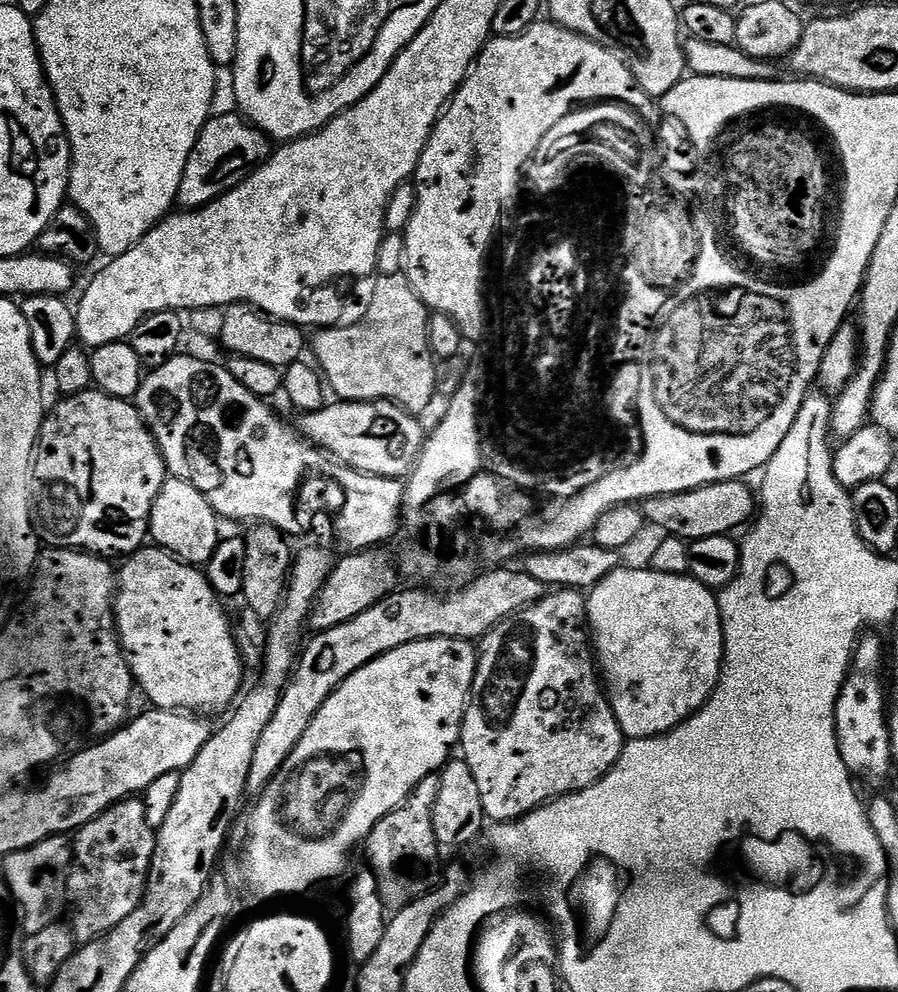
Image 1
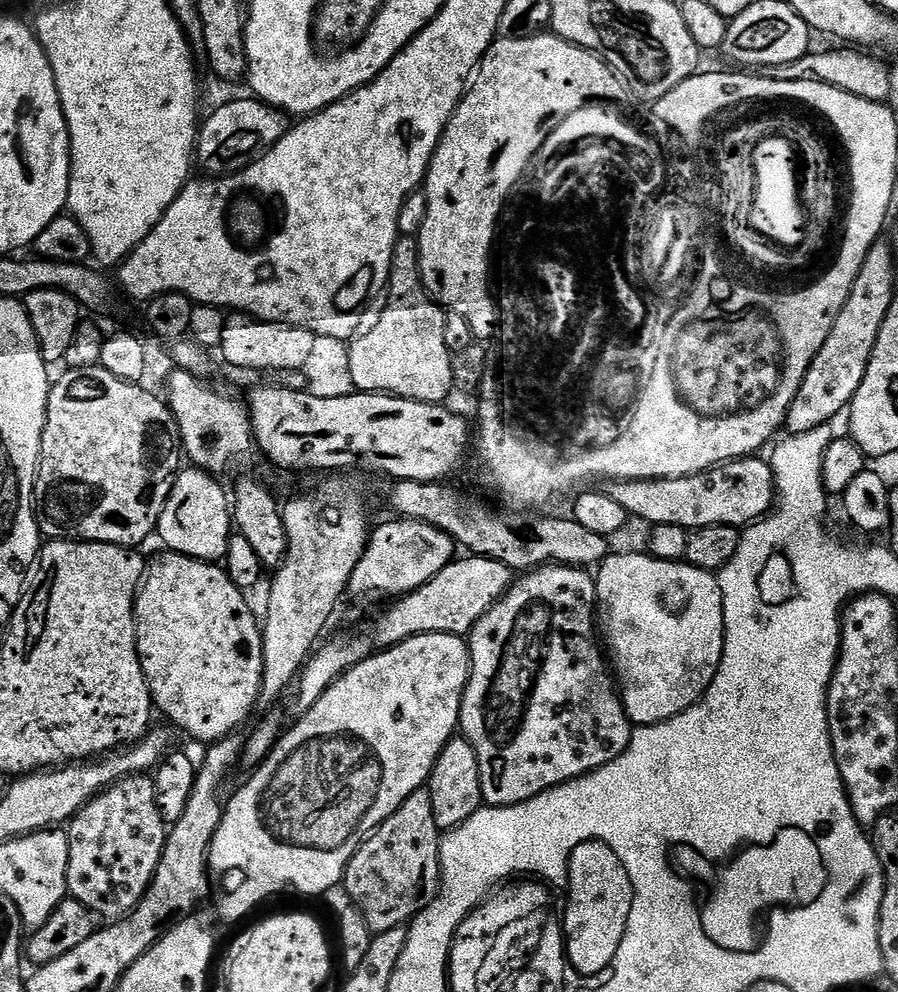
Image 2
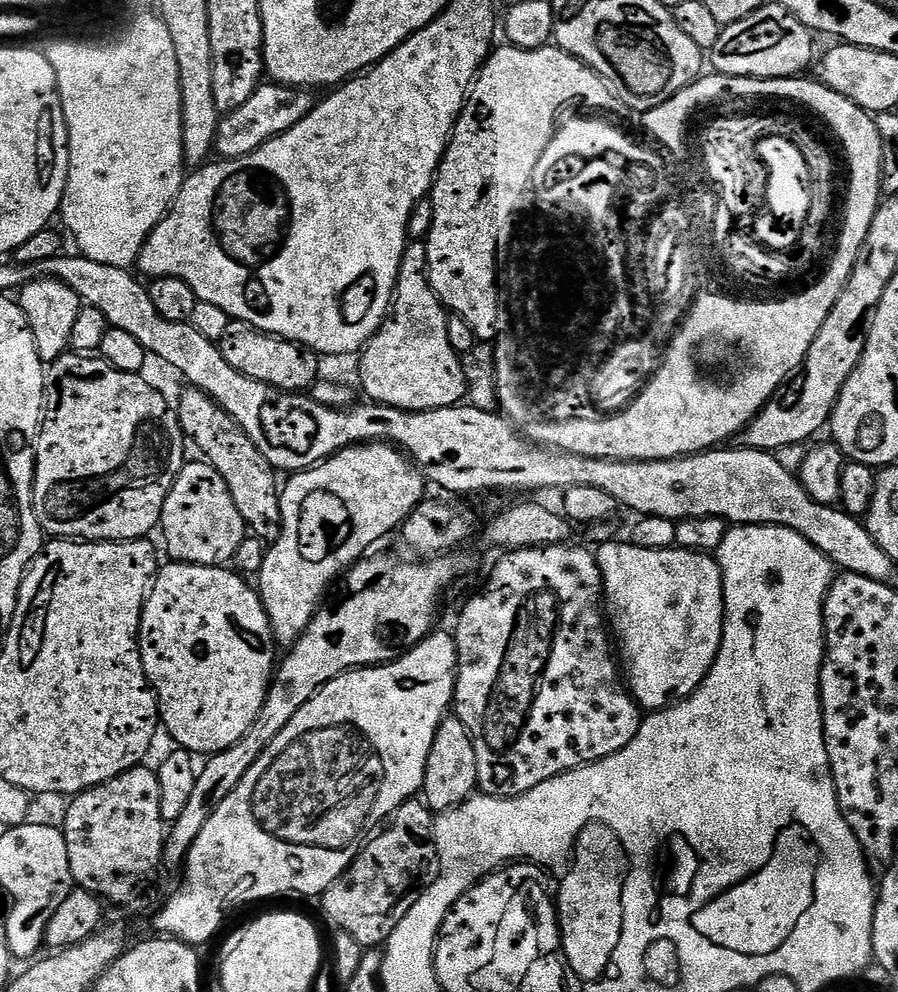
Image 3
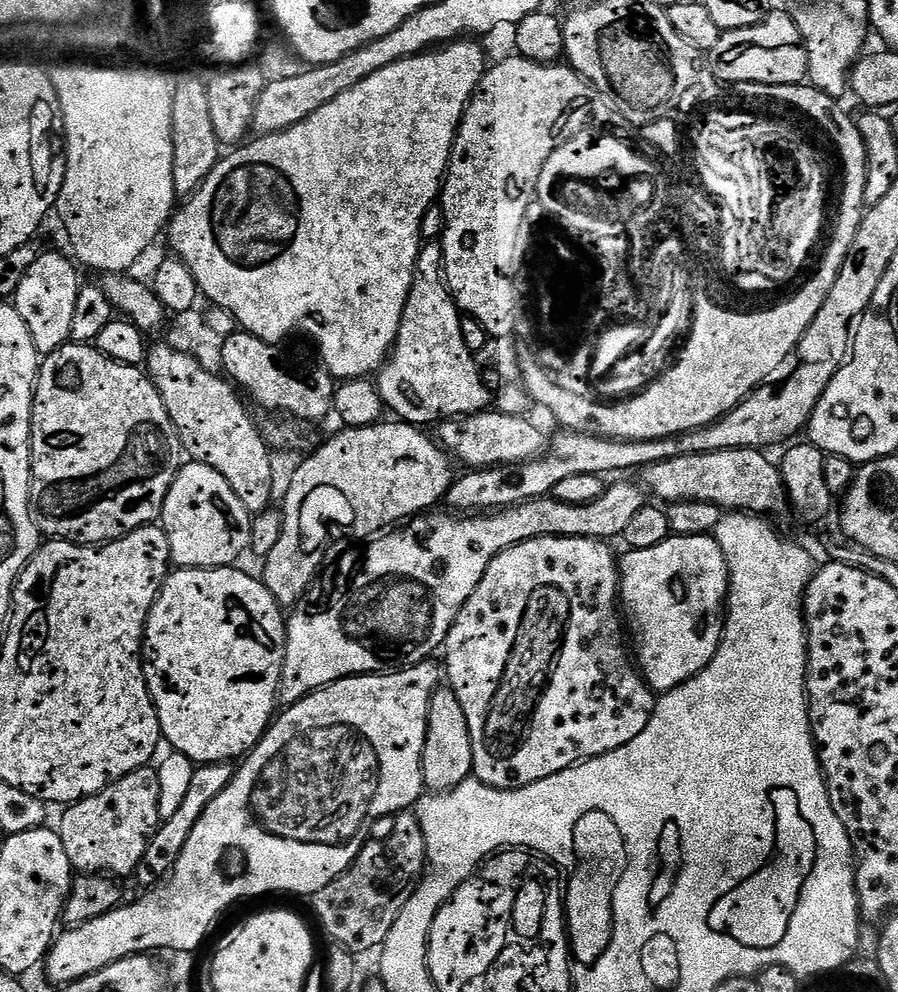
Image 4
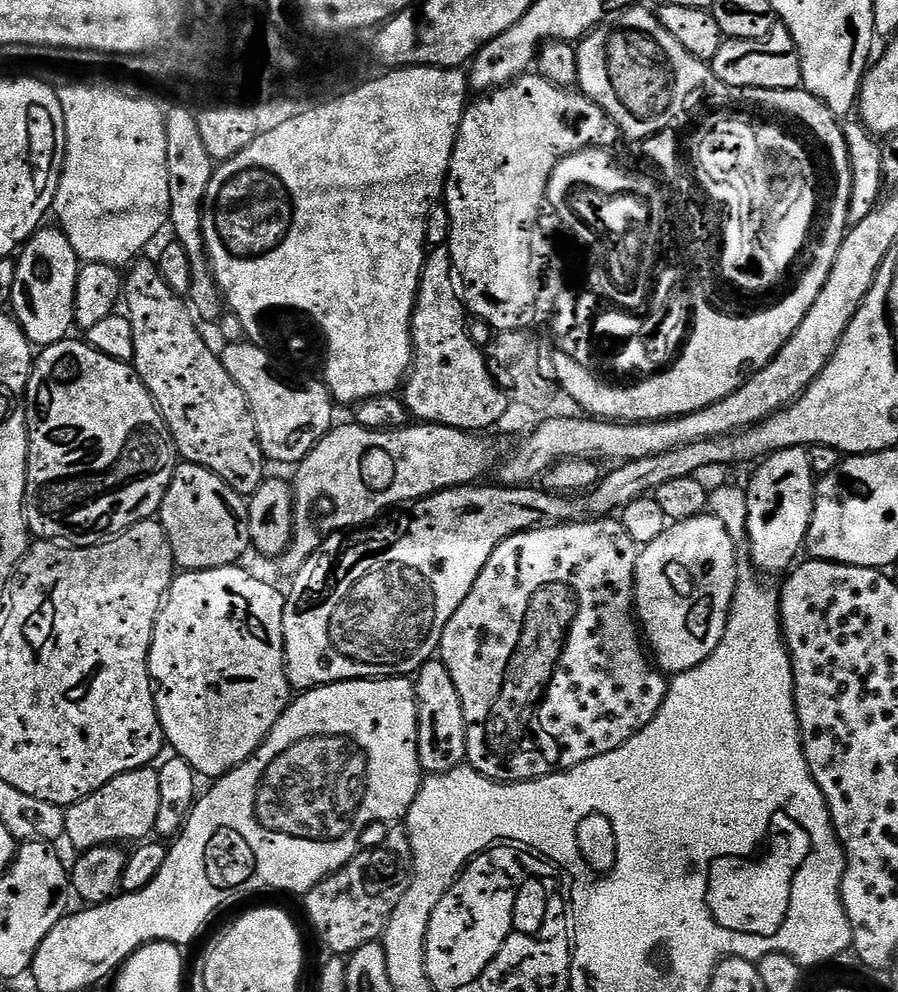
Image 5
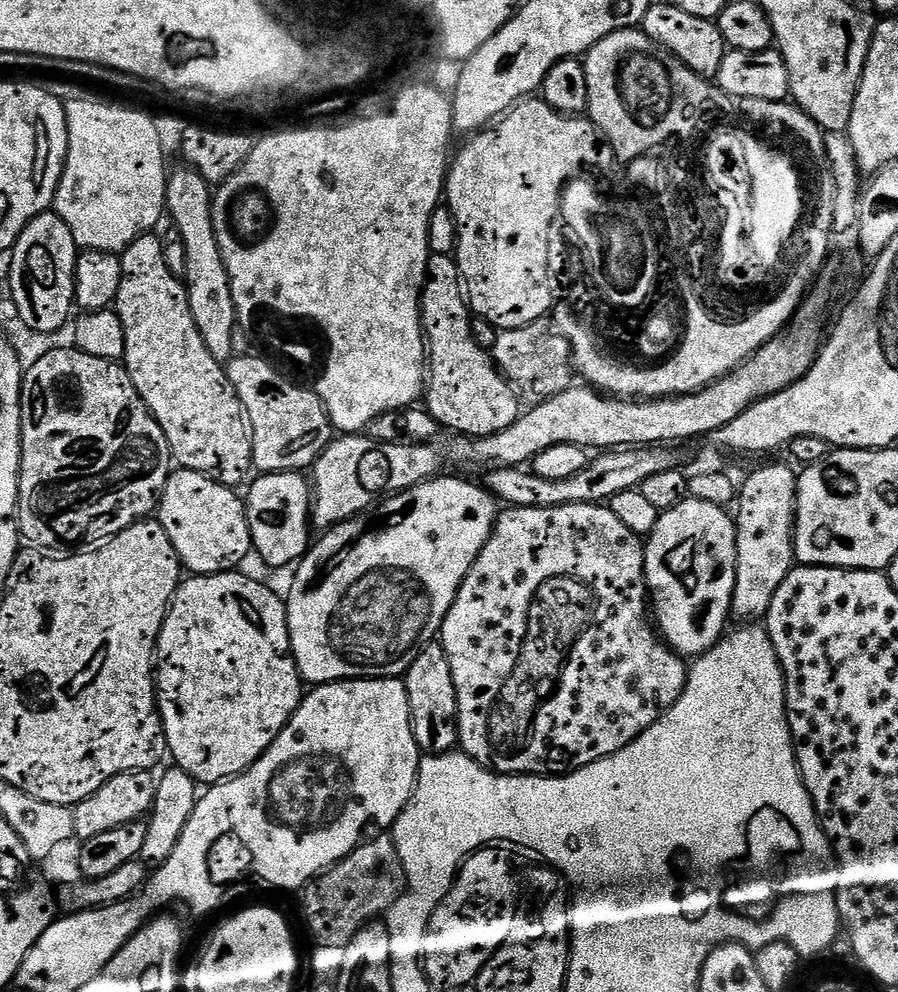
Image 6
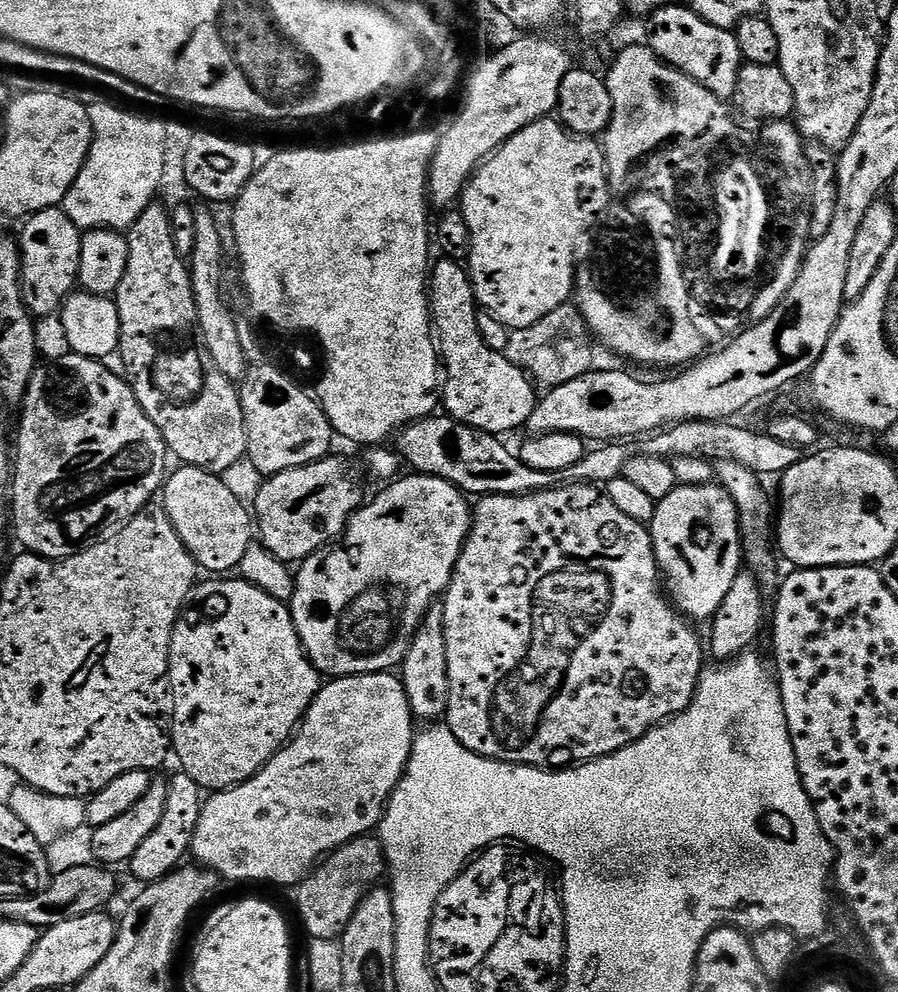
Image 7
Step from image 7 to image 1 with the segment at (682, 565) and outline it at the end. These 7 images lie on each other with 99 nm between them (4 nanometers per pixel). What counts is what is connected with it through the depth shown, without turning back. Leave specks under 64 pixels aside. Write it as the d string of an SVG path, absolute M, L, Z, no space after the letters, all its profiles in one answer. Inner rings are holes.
M651 566L644 568L616 568L602 582L598 582L587 593L588 623L590 636L594 641L594 655L598 661L599 671L602 673L603 683L606 685L608 700L612 703L614 714L618 718L618 726L624 731L628 740L641 740L651 736L661 736L670 730L674 730L679 724L691 718L696 711L703 706L716 689L716 683L720 681L720 671L724 665L724 627L720 617L720 602L717 593L707 588L702 582L695 580L692 575L662 574L655 572Z

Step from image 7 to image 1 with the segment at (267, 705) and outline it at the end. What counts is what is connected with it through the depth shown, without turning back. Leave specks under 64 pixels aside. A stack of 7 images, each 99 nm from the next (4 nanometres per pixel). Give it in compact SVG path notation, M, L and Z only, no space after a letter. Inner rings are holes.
M145 546L125 560L128 561L124 569L121 567L118 572L114 615L121 645L130 657L132 675L139 687L140 684L144 687L145 694L153 700L156 708L183 708L209 714L226 707L228 703L231 705L245 687L246 663L234 635L233 621L232 624L228 621L220 605L221 597L212 588L207 575L199 567L173 556L159 546Z

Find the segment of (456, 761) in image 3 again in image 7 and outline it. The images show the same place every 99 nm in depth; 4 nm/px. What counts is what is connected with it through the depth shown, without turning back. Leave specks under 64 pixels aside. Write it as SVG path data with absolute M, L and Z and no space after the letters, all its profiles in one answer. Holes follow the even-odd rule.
M437 602L426 614L402 665L402 679L413 717L420 722L436 722L447 717L450 702L450 674L446 664L444 605Z

